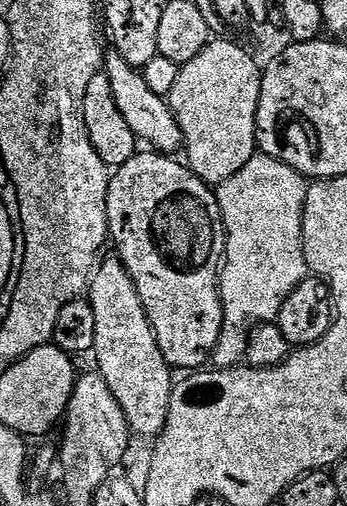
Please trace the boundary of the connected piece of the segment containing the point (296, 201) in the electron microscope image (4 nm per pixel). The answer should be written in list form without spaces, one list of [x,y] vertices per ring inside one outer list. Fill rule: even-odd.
[[[264,154],[253,156],[239,174],[231,174],[227,182],[216,185],[217,205],[225,227],[225,258],[221,265],[221,305],[225,321],[211,357],[213,368],[238,367],[247,350],[251,329],[276,321],[287,294],[310,275],[301,237],[306,187],[306,177],[300,172]]]

